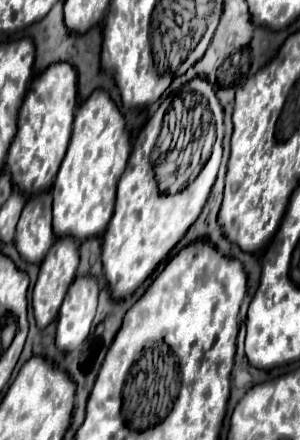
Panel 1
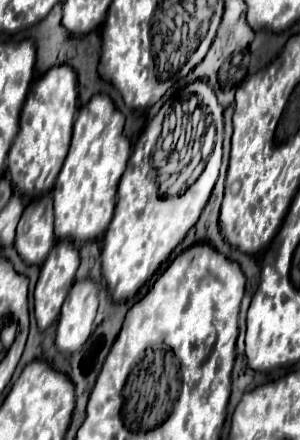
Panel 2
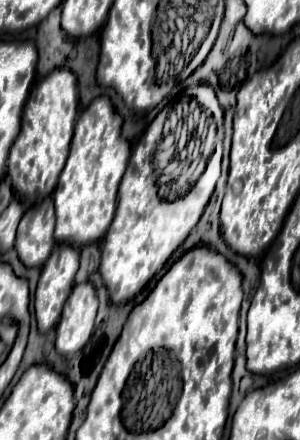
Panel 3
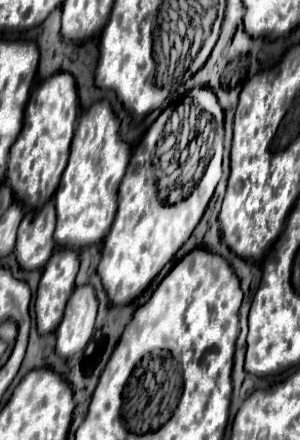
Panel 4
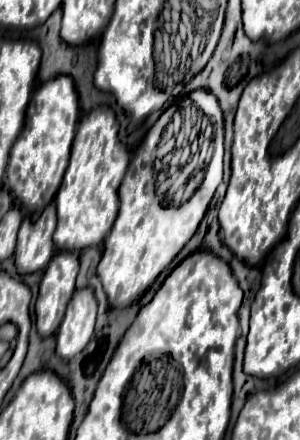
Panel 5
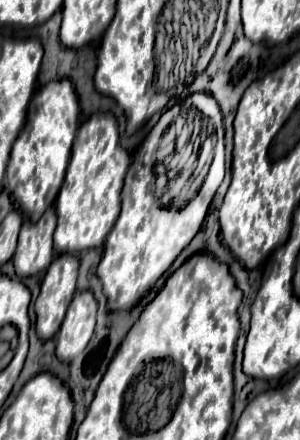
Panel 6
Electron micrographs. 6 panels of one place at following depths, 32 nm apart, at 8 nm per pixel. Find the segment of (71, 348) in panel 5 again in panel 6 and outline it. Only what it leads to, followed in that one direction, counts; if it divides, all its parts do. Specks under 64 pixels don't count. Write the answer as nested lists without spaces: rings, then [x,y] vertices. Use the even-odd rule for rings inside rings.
[[[90,290],[76,292],[58,332],[58,342],[56,342],[58,360],[70,362],[86,348],[86,344],[94,334],[96,308],[98,304]]]

